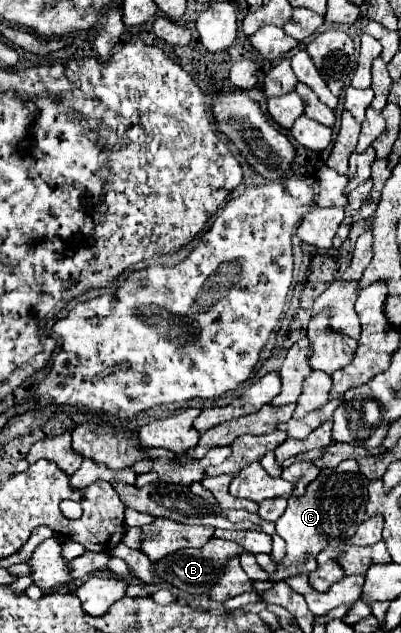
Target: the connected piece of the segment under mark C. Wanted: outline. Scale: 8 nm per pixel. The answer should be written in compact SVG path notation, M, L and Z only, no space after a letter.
M349 459L343 461L339 467L321 471L319 477L307 487L307 493L303 497L289 497L289 505L285 513L275 521L277 535L285 539L287 543L287 555L285 559L277 565L277 573L269 575L265 573L254 554L245 551L240 555L240 563L243 571L249 575L251 581L285 581L287 577L301 575L301 573L311 573L317 569L315 555L323 551L325 547L339 547L343 545L355 531L357 527L365 521L365 503L367 503L367 485L369 481L365 475L359 471L357 461Z

